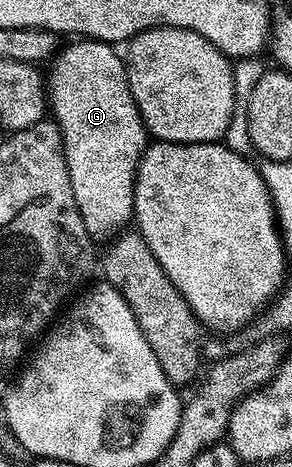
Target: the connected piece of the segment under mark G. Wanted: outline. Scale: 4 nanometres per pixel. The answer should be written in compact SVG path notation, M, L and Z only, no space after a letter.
M87 38L77 39L75 42L68 44L57 51L54 59L51 61L50 67L46 72L46 95L50 105L51 119L55 120L60 126L62 134L62 142L64 143L64 157L66 158L66 166L70 174L70 186L74 186L74 202L78 202L78 210L82 214L82 222L86 222L86 230L93 241L110 242L116 238L121 230L129 227L130 221L134 216L136 207L136 170L140 167L140 159L145 148L150 143L150 137L147 128L142 122L142 114L138 110L138 106L134 102L134 94L130 94L130 82L128 81L128 65L125 57L116 53L117 49L111 44L106 44L102 40L90 40Z

